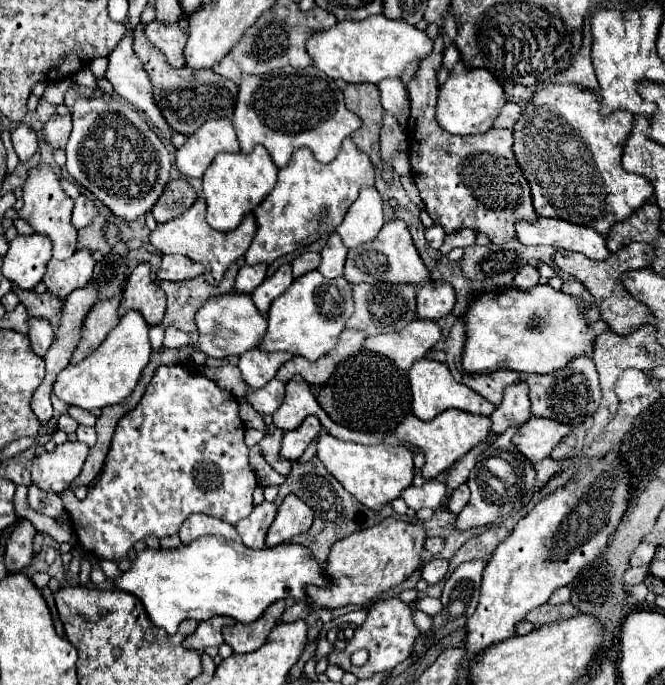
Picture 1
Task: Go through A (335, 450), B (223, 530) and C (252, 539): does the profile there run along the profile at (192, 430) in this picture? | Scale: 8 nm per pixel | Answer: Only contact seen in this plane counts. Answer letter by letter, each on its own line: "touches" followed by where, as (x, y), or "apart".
A: apart
B: touches (206, 514)
C: touches (245, 516)

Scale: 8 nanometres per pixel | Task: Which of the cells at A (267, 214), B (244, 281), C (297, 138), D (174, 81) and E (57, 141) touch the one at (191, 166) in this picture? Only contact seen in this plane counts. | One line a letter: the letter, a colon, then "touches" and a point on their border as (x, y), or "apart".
A: apart
B: apart
C: touches (235, 133)
D: touches (205, 122)
E: apart

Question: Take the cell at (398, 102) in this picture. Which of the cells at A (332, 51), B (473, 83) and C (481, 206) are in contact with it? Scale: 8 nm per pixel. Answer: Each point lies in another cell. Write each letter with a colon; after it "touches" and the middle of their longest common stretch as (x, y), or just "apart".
A: touches (387, 78)
B: apart
C: touches (408, 101)

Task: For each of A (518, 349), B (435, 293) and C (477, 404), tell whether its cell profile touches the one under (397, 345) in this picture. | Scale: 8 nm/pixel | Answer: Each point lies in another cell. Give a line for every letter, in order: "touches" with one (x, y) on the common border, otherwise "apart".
A: apart
B: touches (427, 318)
C: touches (416, 360)

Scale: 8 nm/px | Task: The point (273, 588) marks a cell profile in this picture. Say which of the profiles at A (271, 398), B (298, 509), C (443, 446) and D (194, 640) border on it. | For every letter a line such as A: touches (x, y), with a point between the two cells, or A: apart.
A: apart
B: touches (277, 544)
C: apart
D: touches (219, 614)

